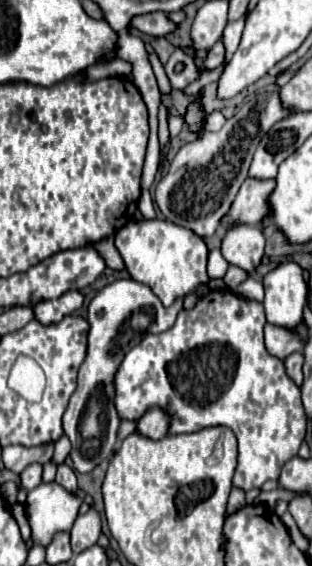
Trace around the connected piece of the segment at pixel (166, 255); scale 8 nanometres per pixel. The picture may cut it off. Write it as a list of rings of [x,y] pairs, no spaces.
[[[130,221],[116,233],[116,247],[126,263],[130,277],[138,283],[148,285],[166,307],[170,307],[176,297],[188,295],[200,284],[210,287],[217,285],[217,281],[207,275],[208,248],[202,237],[170,221]]]

